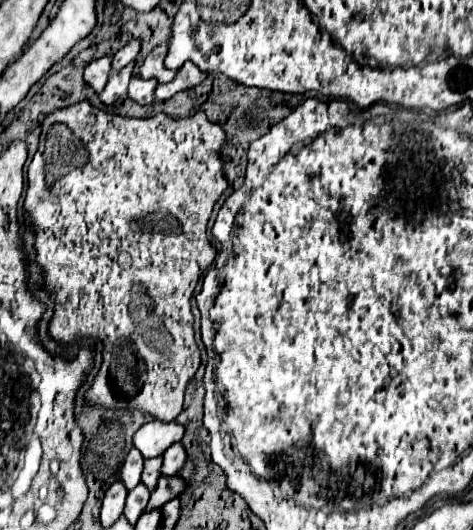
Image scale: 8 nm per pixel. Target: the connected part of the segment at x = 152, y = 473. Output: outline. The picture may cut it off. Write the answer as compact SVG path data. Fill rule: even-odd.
M162 456L158 458L148 458L144 460L144 470L142 470L142 484L150 490L156 488L156 482L160 478L160 466L162 466Z

